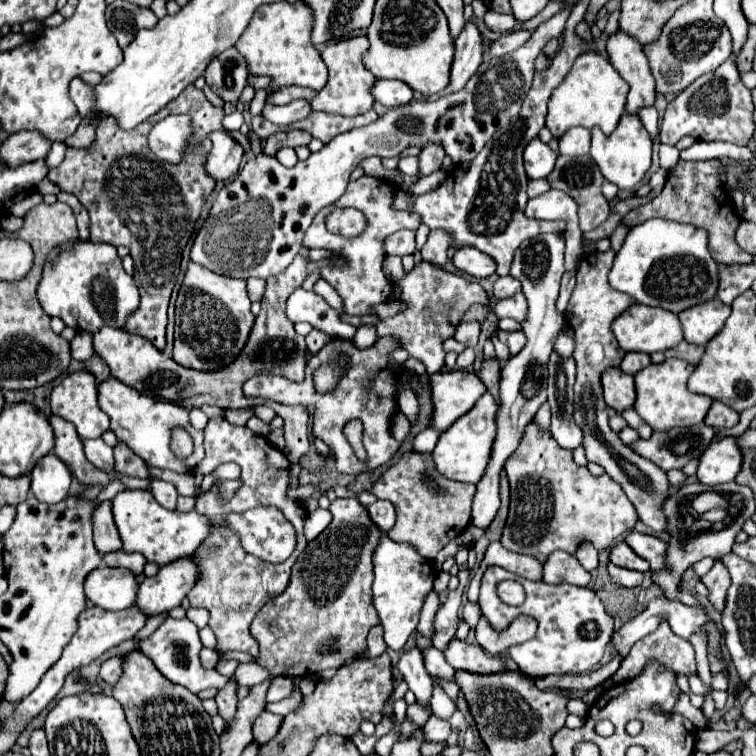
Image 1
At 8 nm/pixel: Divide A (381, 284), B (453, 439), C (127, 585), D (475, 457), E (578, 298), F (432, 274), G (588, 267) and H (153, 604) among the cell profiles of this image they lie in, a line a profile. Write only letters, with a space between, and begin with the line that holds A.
A
B D
C
E G
F
H

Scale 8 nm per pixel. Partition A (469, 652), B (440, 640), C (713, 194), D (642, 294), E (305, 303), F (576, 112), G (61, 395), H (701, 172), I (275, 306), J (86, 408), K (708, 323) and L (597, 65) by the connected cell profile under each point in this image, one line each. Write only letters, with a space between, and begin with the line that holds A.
A
B
C H
D
E
F L
G J
I
K

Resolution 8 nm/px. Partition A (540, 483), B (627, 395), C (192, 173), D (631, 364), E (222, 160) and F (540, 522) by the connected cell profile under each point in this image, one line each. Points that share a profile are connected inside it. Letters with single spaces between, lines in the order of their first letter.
A F
B
C
D
E

